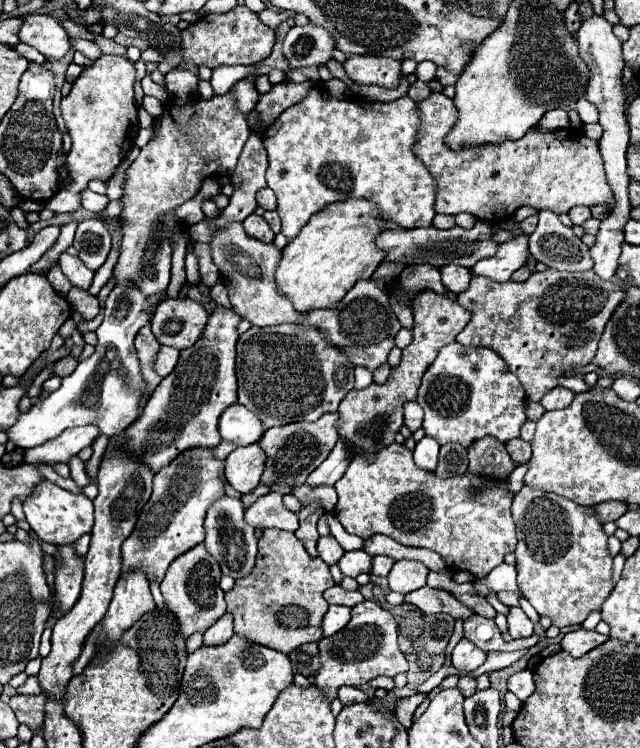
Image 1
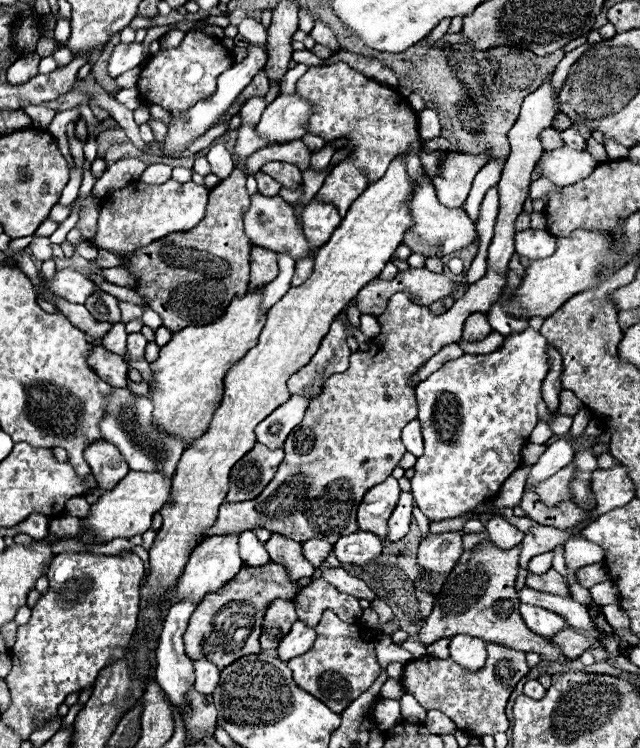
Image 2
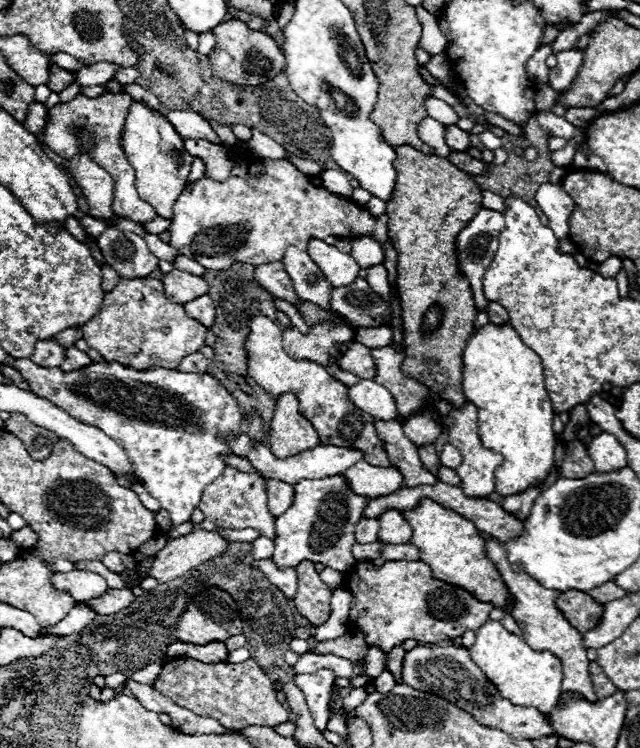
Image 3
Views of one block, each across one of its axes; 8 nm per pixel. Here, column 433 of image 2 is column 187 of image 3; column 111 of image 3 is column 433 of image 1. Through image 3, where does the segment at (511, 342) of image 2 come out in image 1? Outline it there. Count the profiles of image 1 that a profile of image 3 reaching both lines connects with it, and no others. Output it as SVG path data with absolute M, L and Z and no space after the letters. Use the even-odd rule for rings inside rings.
M452 342L444 346L438 354L438 358L428 366L428 370L422 376L422 384L418 388L418 404L424 408L424 424L428 436L436 436L440 444L446 442L458 442L464 446L470 446L474 440L484 436L494 436L500 442L508 442L512 438L520 436L520 426L526 420L524 414L524 402L526 394L518 378L508 370L508 364L490 348L476 348L476 346L462 346L458 342Z

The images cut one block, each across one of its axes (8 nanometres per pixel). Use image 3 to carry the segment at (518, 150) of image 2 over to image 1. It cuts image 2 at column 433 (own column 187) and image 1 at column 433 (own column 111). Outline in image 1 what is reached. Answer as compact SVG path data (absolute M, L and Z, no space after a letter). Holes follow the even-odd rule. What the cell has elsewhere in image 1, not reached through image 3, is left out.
M422 290L420 296L416 298L416 308L414 312L414 340L410 346L402 350L402 362L392 368L390 378L386 384L370 384L368 388L362 390L352 390L348 396L340 402L338 408L338 428L340 436L346 438L352 448L356 448L354 456L364 456L370 450L380 448L380 444L390 444L394 440L394 434L400 430L402 422L402 406L408 400L416 400L416 390L420 386L420 376L424 374L424 368L436 360L440 348L444 344L450 344L456 340L458 332L468 324L470 314L454 300L448 296L438 296L432 290Z

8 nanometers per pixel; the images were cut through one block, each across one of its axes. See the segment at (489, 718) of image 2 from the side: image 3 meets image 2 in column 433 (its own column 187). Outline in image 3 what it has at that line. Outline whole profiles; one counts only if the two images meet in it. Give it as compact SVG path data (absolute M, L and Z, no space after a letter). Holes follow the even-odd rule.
M176 658L164 664L160 676L152 684L164 696L168 696L180 708L192 710L198 716L218 720L224 728L242 730L248 726L278 726L288 722L288 712L276 700L272 680L264 670L250 658L242 664L204 664L194 658Z

